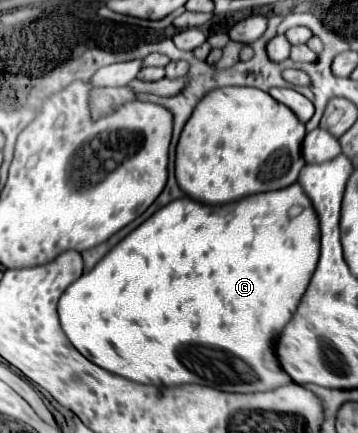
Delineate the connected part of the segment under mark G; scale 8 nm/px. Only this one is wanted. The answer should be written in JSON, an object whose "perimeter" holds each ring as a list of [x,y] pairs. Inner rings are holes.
{"perimeter":[[[296,182],[288,188],[276,190],[276,192],[264,192],[264,194],[254,194],[248,198],[242,198],[234,204],[228,206],[206,206],[200,202],[194,202],[190,198],[180,198],[170,204],[166,204],[162,210],[156,210],[146,222],[142,222],[138,228],[134,228],[126,238],[122,238],[90,272],[82,274],[74,284],[62,292],[58,300],[58,318],[60,318],[60,328],[70,340],[70,344],[86,356],[90,362],[98,364],[100,368],[122,376],[126,380],[138,382],[138,384],[148,384],[148,386],[182,386],[182,384],[202,384],[210,388],[218,388],[222,392],[264,392],[272,390],[278,386],[284,386],[284,372],[278,366],[278,360],[274,358],[274,344],[280,334],[280,330],[288,324],[288,320],[294,316],[300,298],[304,296],[310,276],[316,268],[318,262],[318,218],[316,212],[308,200],[308,196],[302,192],[302,186]],[[300,208],[300,214],[290,214],[290,210]],[[222,350],[228,350],[236,358],[240,358],[244,364],[248,364],[252,370],[270,376],[270,380],[262,380],[262,376],[250,376],[250,380],[238,380],[238,384],[226,384],[226,360],[222,360]]]}

